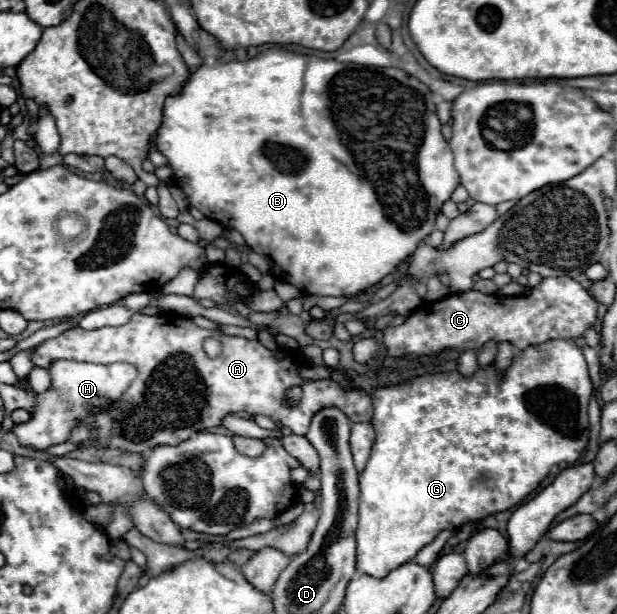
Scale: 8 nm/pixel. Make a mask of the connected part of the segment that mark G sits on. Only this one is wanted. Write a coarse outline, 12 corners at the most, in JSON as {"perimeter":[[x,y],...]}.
{"perimeter":[[571,340],[375,390],[357,570],[579,462]]}

